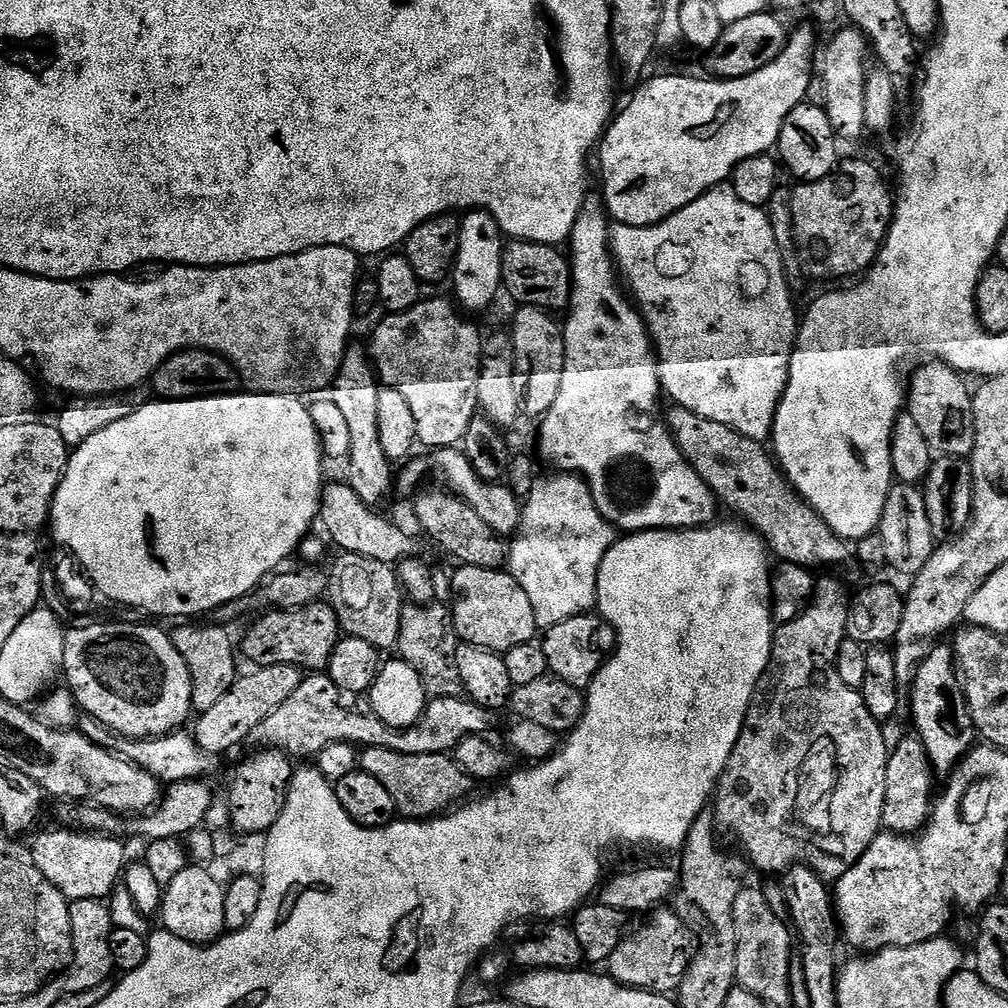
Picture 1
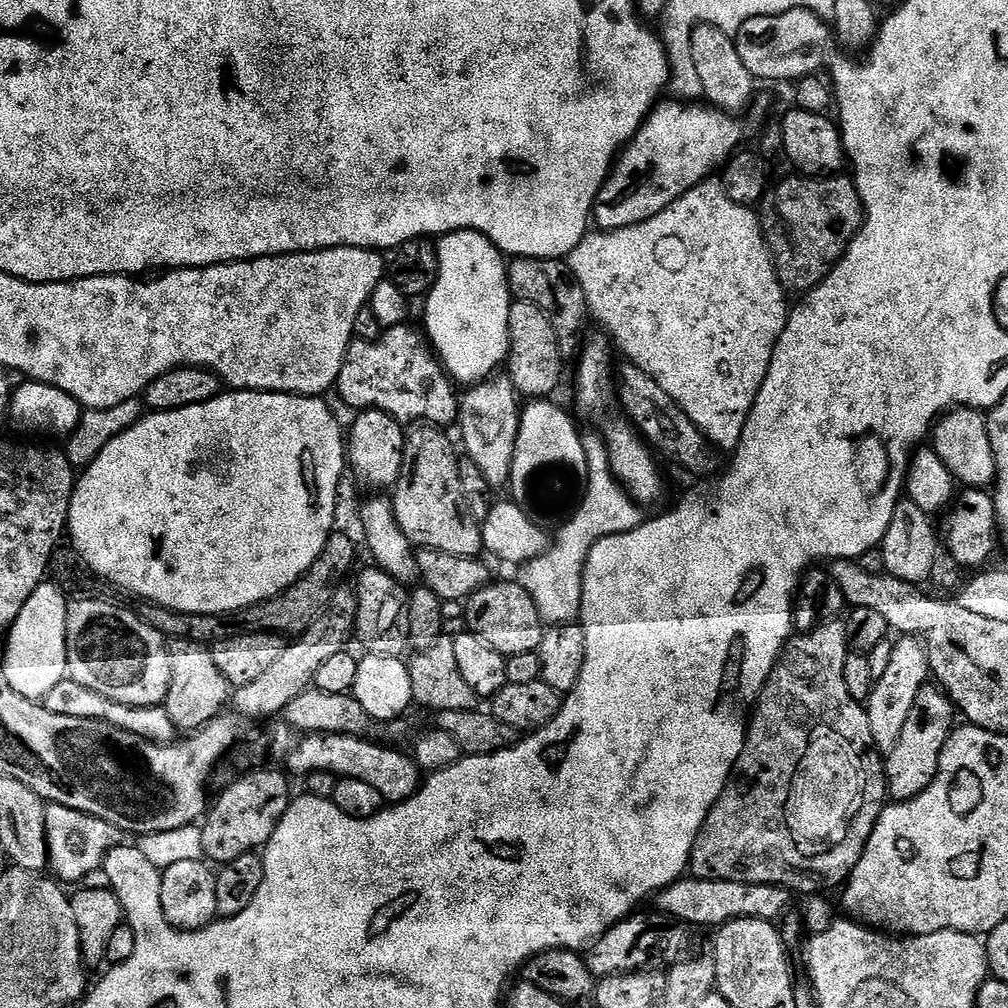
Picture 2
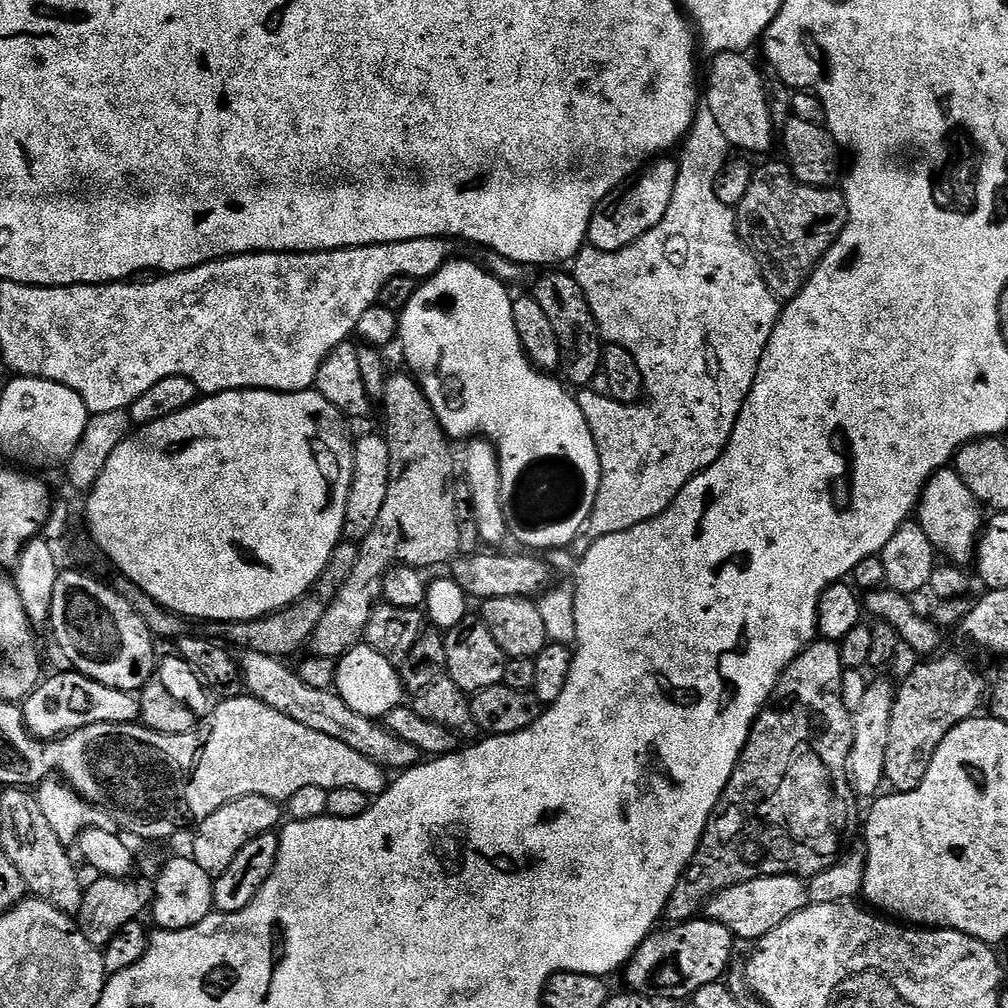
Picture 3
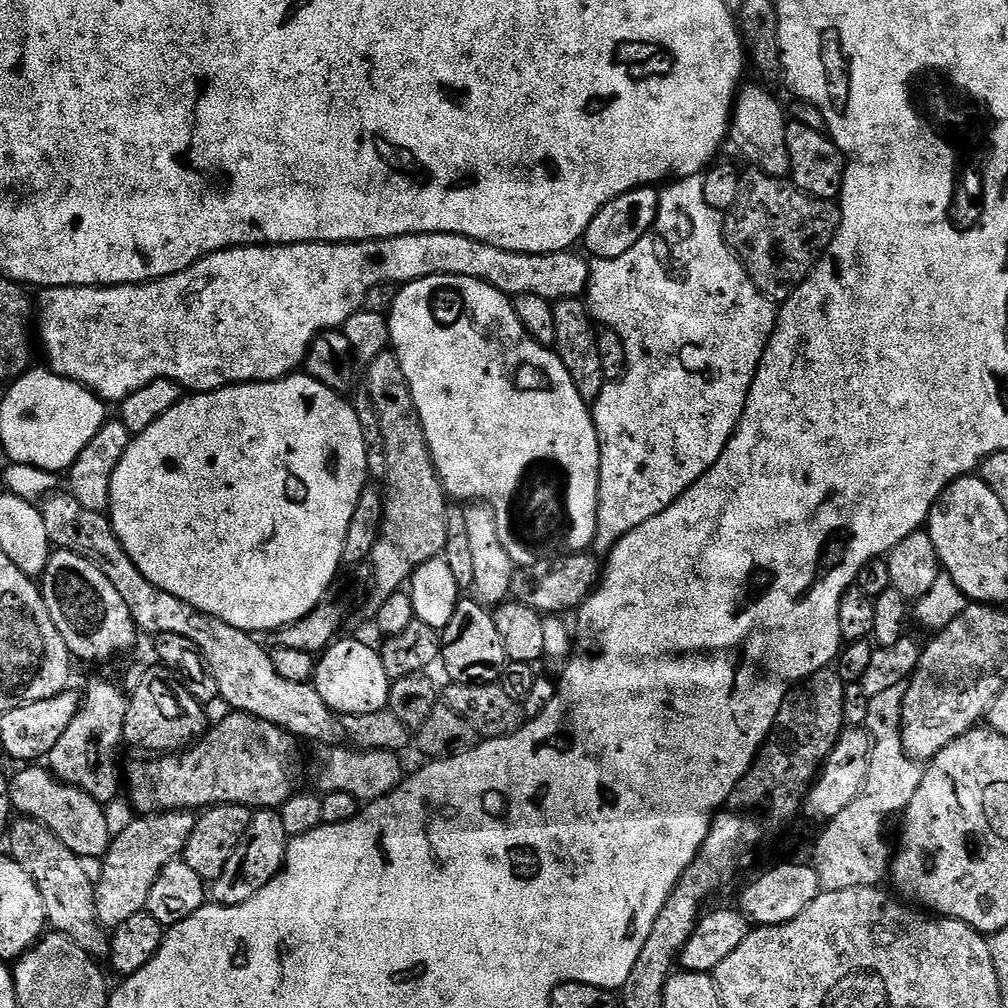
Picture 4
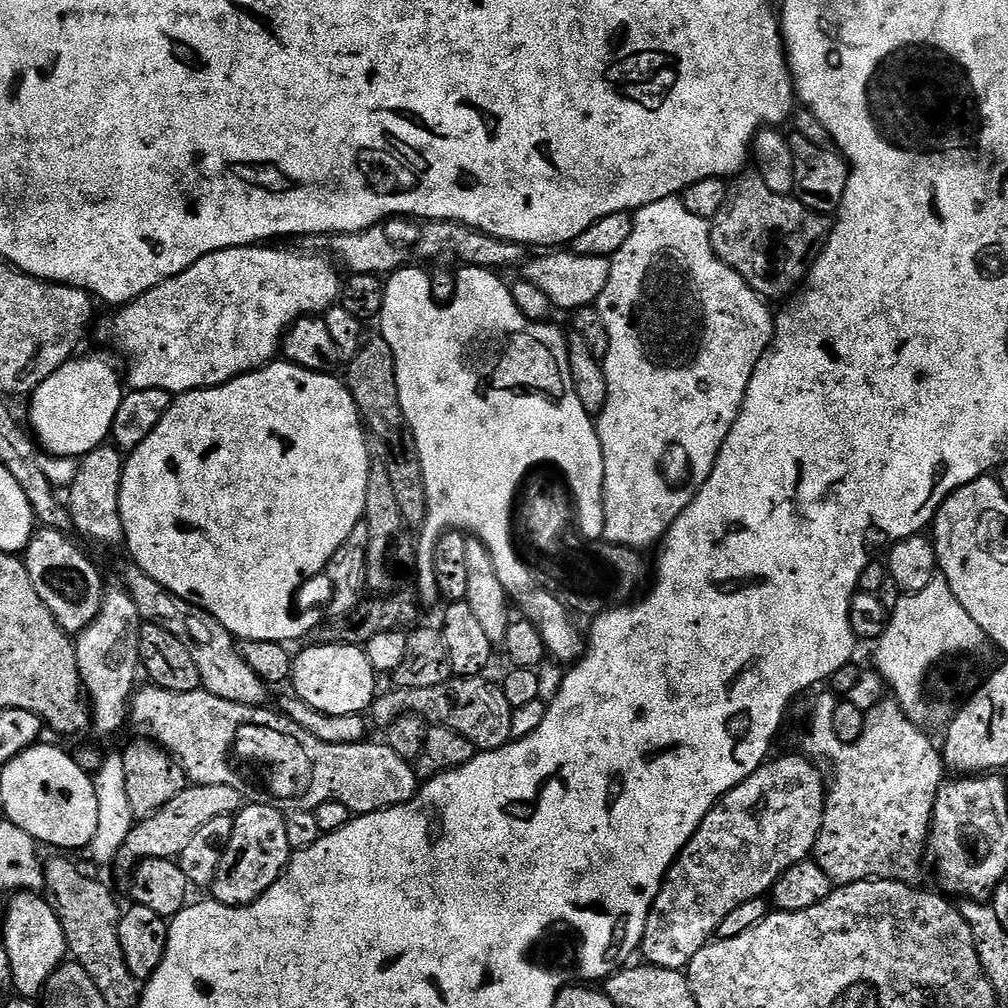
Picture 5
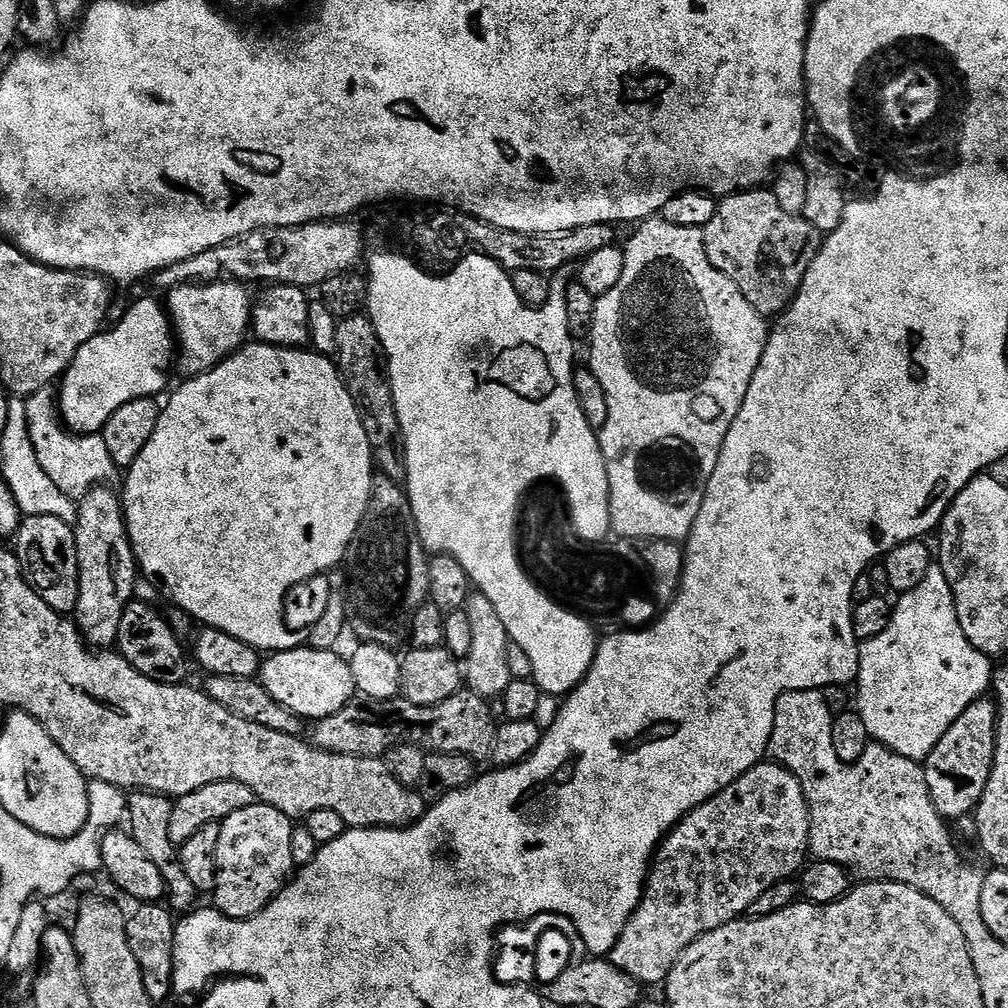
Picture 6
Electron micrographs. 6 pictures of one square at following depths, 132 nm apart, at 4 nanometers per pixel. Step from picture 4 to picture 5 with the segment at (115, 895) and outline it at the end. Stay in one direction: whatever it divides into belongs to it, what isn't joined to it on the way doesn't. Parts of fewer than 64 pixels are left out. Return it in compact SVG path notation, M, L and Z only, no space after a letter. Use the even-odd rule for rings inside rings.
M192 784L184 788L178 798L170 798L170 802L162 810L158 810L158 814L133 823L130 834L126 834L126 842L122 842L118 864L132 870L143 860L179 858L182 850L186 850L186 845L194 839L194 834L198 834L198 830L202 830L202 826L206 826L210 818L235 817L241 807L241 794L234 790L234 786Z

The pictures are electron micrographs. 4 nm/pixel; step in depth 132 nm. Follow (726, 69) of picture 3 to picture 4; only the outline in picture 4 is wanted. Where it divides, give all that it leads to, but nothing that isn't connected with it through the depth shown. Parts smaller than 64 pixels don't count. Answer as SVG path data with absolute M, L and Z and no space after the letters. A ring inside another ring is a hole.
M759 83L748 84L737 91L736 99L732 105L732 118L730 121L730 144L733 144L742 155L748 156L751 166L757 172L764 172L767 176L784 178L792 171L790 166L790 154L786 150L786 126L789 121L784 117L784 112L780 109L780 104L767 92Z

